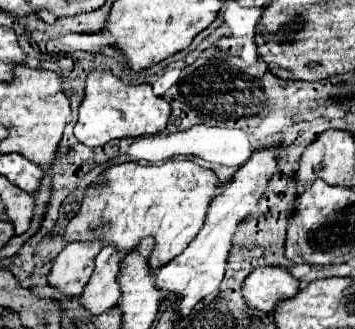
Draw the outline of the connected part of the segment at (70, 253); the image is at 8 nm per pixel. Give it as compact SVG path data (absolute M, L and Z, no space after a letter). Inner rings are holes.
M72 241L68 243L62 253L54 259L52 271L48 275L48 283L58 287L64 295L74 297L82 295L84 285L88 283L96 253L102 249L102 241Z

